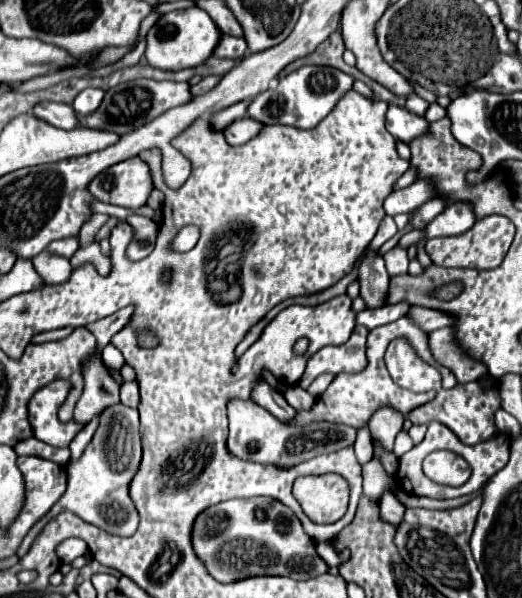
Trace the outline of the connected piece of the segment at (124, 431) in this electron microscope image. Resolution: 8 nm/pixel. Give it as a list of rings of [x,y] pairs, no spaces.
[[[121,403],[107,407],[83,457],[67,465],[67,493],[59,499],[59,507],[109,533],[133,535],[139,525],[139,513],[129,499],[129,483],[141,465],[141,455],[139,413]]]

